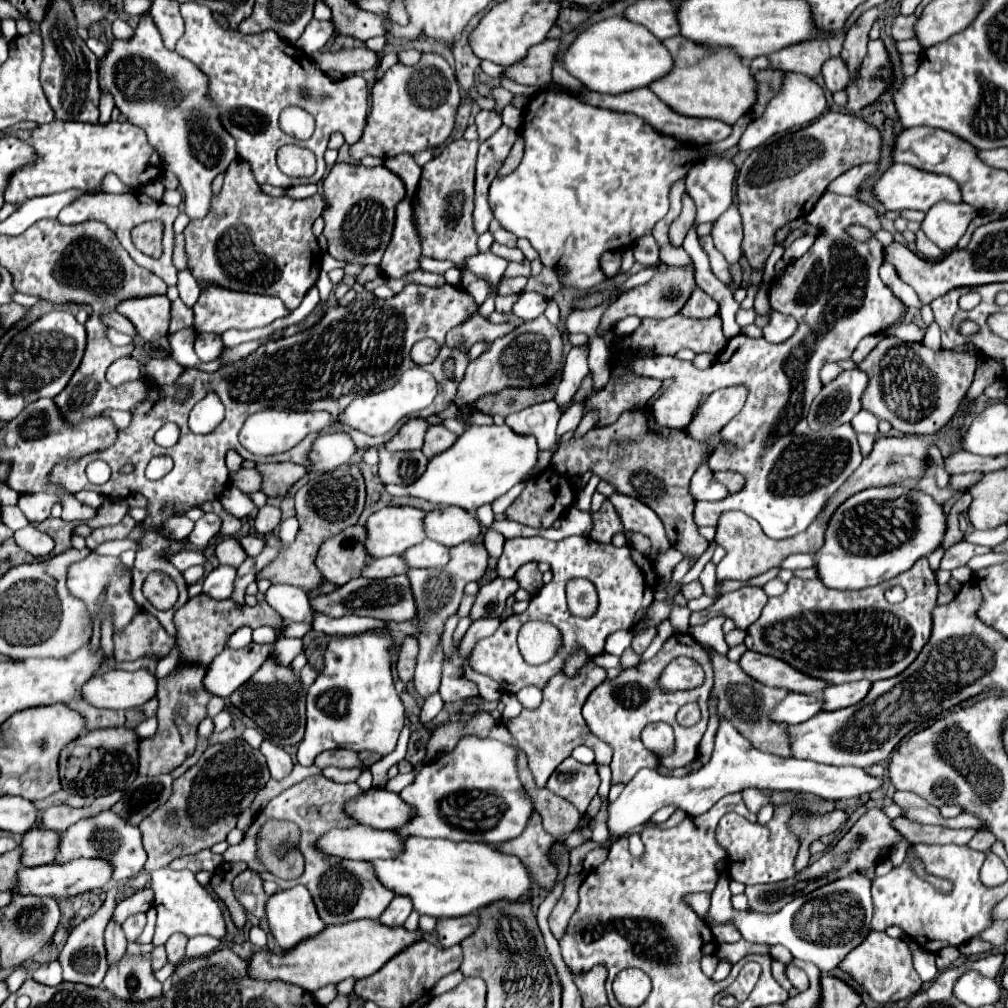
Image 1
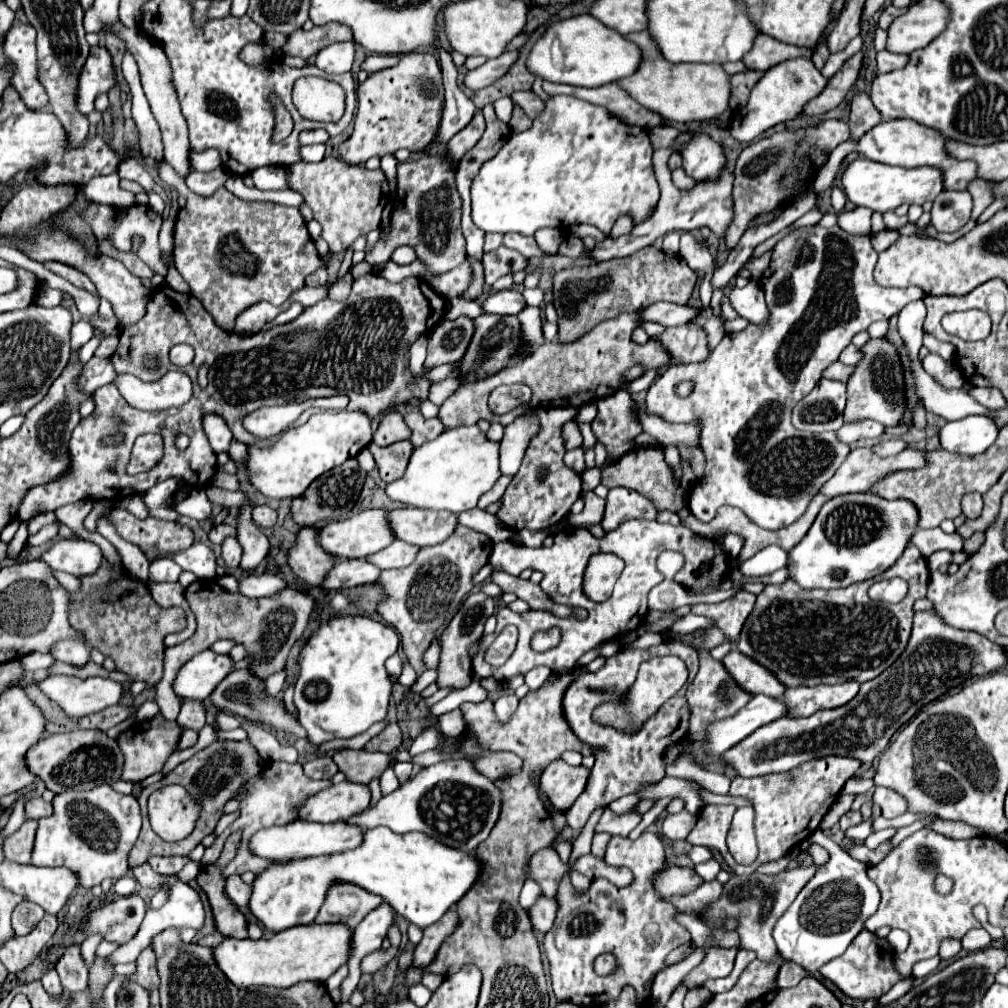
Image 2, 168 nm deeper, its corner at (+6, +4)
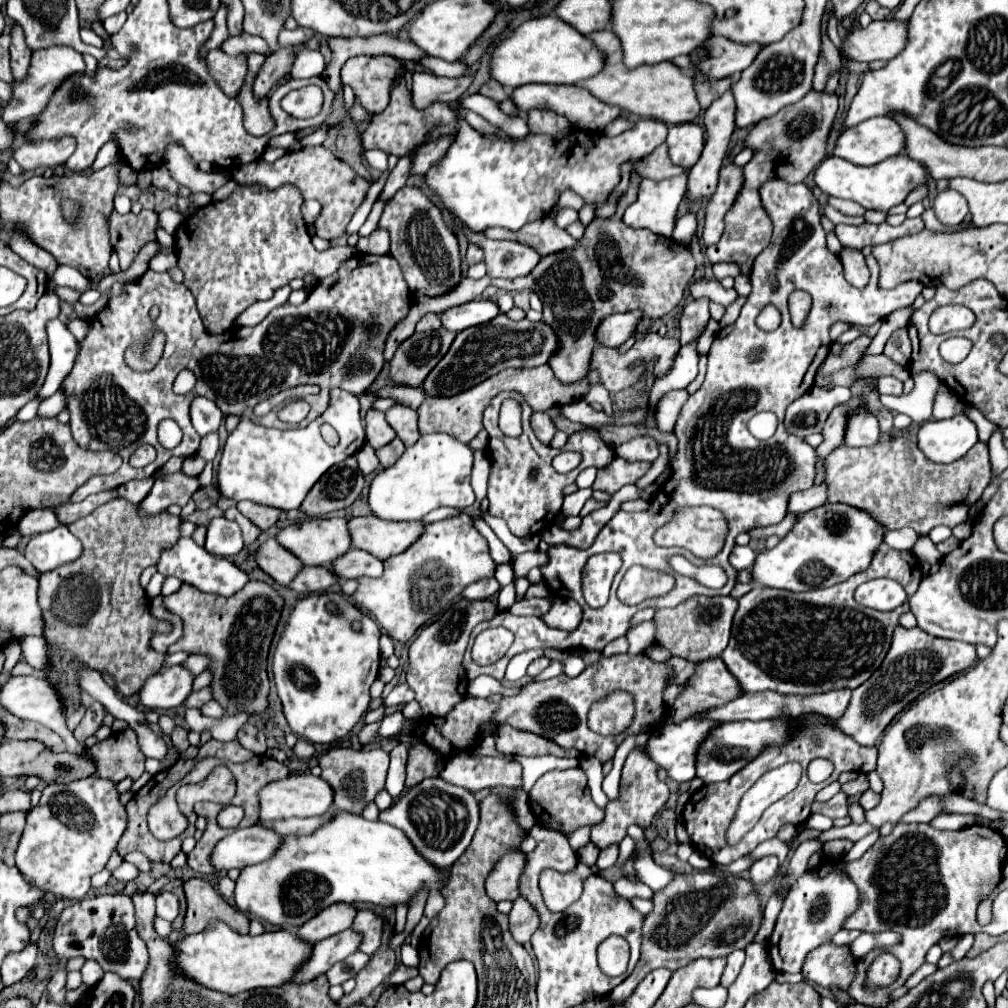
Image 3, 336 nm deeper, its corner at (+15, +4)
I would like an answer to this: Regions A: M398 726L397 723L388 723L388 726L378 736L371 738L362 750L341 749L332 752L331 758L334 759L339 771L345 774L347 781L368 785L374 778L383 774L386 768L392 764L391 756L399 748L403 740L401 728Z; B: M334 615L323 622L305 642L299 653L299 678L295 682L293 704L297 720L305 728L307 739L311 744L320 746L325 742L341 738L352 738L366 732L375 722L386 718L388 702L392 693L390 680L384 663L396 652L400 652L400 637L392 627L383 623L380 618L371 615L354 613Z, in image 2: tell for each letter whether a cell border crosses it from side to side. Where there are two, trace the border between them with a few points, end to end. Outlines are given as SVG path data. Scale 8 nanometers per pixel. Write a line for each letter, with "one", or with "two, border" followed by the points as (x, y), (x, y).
A: two, border (363, 749), (367, 751), (382, 751), (391, 755)
B: one

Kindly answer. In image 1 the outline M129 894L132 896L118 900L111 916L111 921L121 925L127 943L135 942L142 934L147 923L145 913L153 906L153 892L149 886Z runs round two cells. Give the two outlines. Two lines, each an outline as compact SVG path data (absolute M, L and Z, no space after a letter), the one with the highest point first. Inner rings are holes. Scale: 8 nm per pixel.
M147 886L144 889L132 891L128 898L120 898L112 913L111 921L117 922L119 925L125 922L128 915L136 914L138 912L145 912L153 906L153 892Z
M138 912L136 914L128 915L125 922L121 924L124 931L127 943L135 942L142 934L147 923L147 914L145 912Z

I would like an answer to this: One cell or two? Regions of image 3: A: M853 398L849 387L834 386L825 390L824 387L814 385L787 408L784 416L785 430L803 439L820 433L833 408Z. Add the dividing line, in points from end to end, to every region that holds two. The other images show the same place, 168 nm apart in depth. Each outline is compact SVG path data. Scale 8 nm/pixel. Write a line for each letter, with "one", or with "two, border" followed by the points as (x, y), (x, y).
A: one

